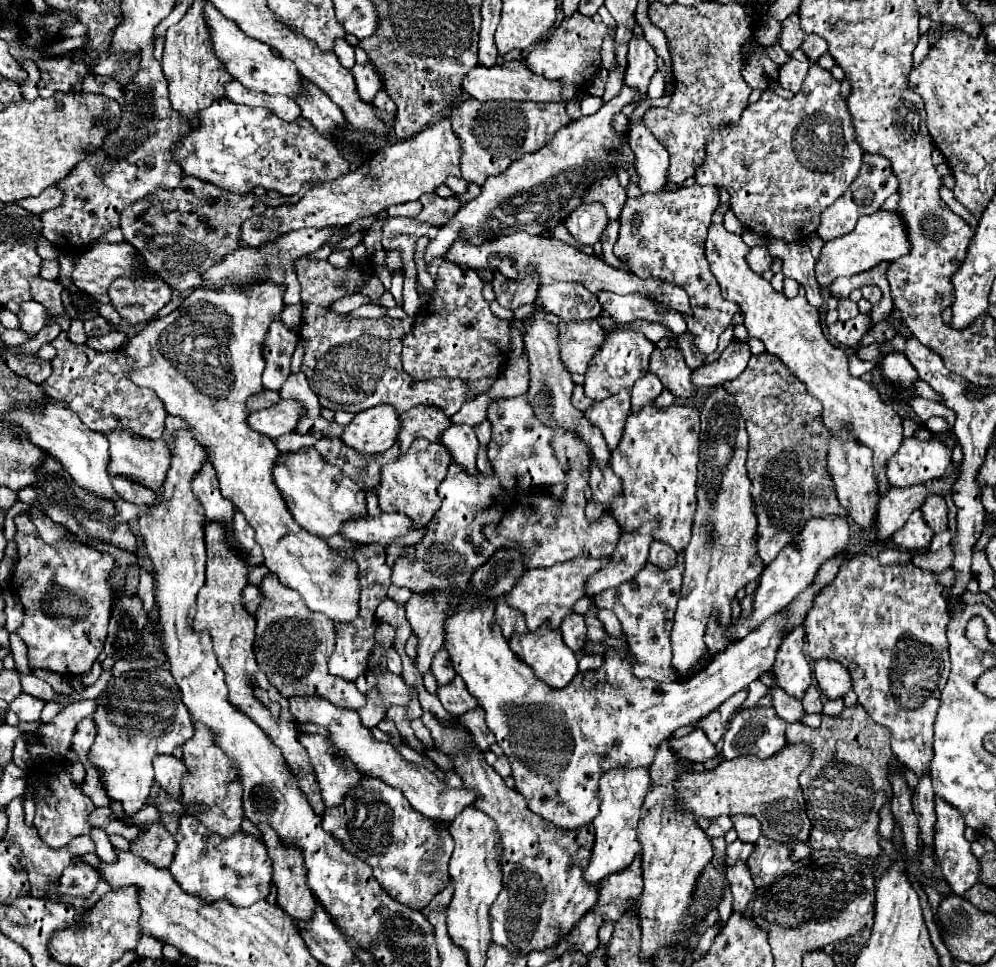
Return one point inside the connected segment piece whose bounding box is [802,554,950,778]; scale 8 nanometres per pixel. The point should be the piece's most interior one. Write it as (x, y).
(887, 624)

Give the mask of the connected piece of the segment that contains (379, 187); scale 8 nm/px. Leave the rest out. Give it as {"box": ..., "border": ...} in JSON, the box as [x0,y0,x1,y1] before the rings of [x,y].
{"box":[242,118,462,244],"border":[[[442,118],[420,134],[388,146],[384,152],[374,154],[370,160],[332,182],[322,182],[308,190],[298,204],[284,204],[268,208],[260,218],[248,218],[242,230],[244,244],[266,244],[292,230],[348,226],[360,218],[376,216],[392,204],[420,200],[422,194],[436,194],[438,186],[446,184],[448,176],[462,178],[460,172],[462,142],[452,130],[452,118]]]}

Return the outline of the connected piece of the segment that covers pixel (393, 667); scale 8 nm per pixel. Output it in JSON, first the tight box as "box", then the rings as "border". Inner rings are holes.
{"box":[387,647,402,676],"border":[[[391,647],[387,652],[387,670],[400,676],[402,674],[401,657],[398,655],[394,647]]]}

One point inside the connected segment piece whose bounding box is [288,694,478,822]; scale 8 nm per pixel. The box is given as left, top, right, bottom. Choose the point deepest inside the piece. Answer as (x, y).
(353, 741)

